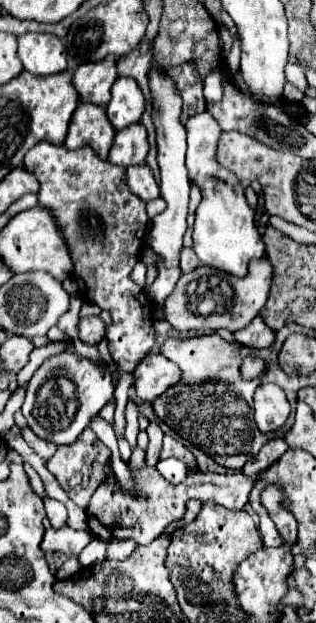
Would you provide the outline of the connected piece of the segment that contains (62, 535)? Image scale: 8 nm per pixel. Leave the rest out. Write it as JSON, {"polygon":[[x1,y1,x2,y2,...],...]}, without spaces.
{"polygon":[[61,527,57,529,47,529,41,541,41,549,47,551,55,551,55,553,65,553,65,555,79,555,85,545,89,545,93,541,93,535,89,535,89,529,85,531,75,531,71,527]]}

